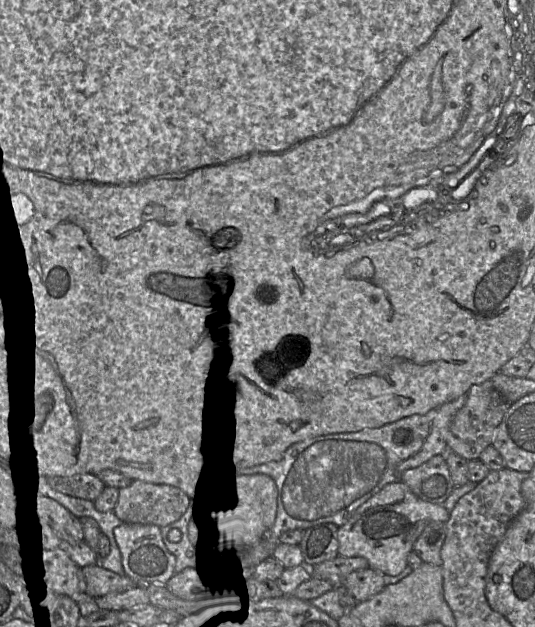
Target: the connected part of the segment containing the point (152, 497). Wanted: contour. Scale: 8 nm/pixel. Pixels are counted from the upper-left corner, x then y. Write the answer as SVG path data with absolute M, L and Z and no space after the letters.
M134 480L119 489L113 512L123 523L152 524L161 528L176 521L187 499L184 491L177 487Z

